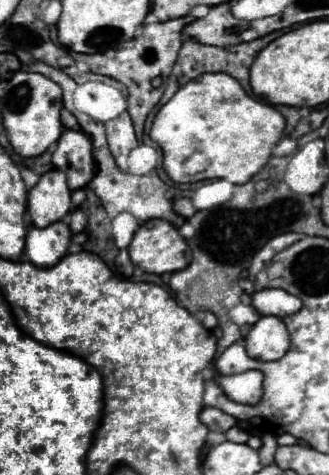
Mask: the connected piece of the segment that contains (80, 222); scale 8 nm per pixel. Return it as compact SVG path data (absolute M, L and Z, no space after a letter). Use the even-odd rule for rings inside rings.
M74 207L70 213L70 229L72 233L80 233L86 227L86 213L80 207Z

